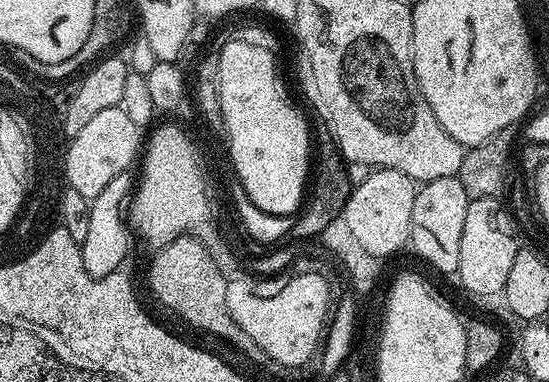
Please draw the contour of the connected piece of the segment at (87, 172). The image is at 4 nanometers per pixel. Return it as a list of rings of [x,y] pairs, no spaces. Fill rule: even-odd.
[[[119,106],[111,110],[102,110],[96,118],[91,118],[79,134],[75,134],[69,140],[67,150],[67,162],[65,163],[64,183],[73,188],[83,198],[92,202],[119,174],[129,172],[138,159],[143,148],[142,129],[131,123],[131,118]],[[137,156],[137,157],[136,157]]]

